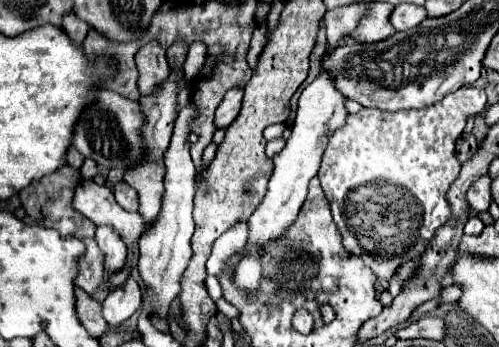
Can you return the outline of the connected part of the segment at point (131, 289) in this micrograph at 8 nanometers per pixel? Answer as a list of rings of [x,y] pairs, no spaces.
[[[134,278],[112,290],[104,300],[104,318],[110,326],[122,326],[142,306],[142,292]]]

